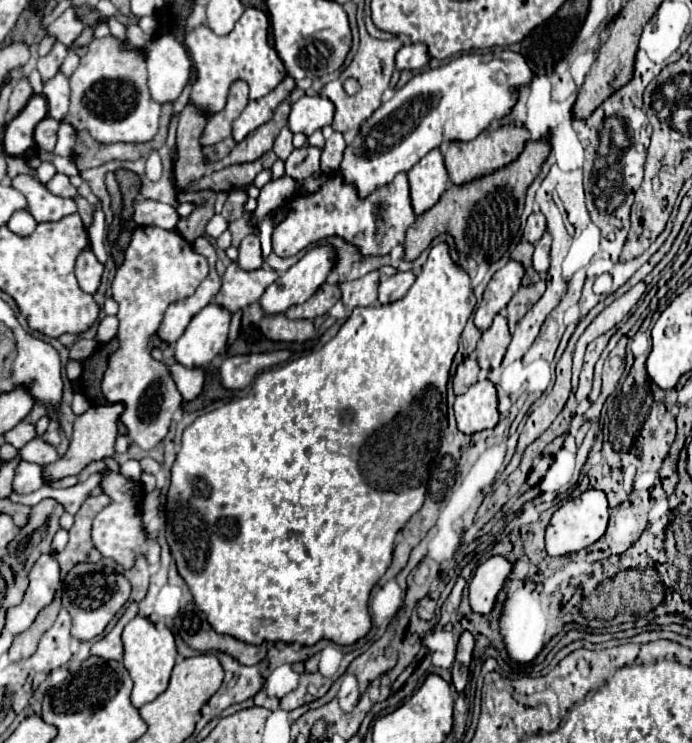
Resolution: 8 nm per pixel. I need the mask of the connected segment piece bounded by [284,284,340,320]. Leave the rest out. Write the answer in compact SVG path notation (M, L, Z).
M324 284L310 300L306 300L304 304L298 304L298 306L290 306L284 314L292 320L296 320L296 318L314 320L316 316L324 316L338 300L340 300L338 284Z

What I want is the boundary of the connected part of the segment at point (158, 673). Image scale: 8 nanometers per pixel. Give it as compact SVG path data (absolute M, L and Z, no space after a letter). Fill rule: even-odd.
M136 616L124 628L122 640L124 640L124 660L122 660L122 664L130 672L130 678L134 680L134 690L132 690L130 700L136 708L140 708L142 704L158 698L168 688L170 672L172 672L174 662L176 662L174 634L162 624L152 624L148 618Z

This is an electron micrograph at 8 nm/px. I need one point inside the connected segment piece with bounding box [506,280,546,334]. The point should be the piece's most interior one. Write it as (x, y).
(527, 296)

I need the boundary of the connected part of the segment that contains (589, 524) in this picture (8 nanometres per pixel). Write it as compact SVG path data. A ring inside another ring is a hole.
M588 490L582 496L568 500L564 506L560 506L548 528L546 528L546 552L550 556L564 556L578 552L590 544L594 544L608 526L608 500L606 494L600 490Z

